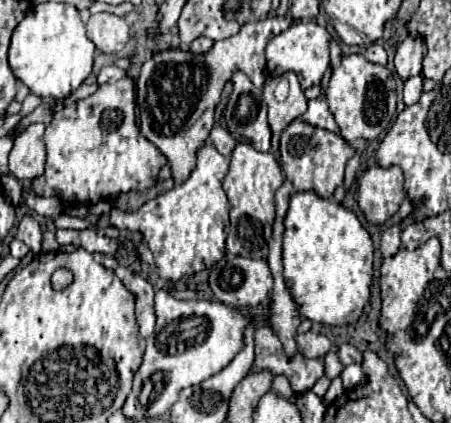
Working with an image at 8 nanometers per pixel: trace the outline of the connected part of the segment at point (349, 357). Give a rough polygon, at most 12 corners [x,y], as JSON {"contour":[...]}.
{"contour":[[342,344],[338,358],[344,366],[360,364],[362,352],[352,344]]}

